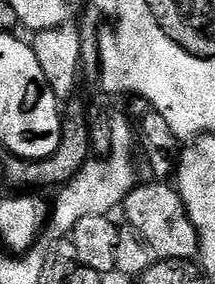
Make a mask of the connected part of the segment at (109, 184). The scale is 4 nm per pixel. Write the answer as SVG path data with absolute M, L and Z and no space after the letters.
M124 116L113 117L109 125L112 146L110 155L105 160L107 169L103 172L101 165L89 162L83 167L83 171L78 172L69 183L58 189L56 196L59 197L56 198L55 204L53 200L53 207L50 209L49 219L45 225L45 236L48 236L48 241L54 242L70 237L77 222L81 222L81 218L111 216L114 208L116 211L126 200L131 189L136 187L137 179L135 180L134 174L131 173L131 164L127 161L127 135L133 132L133 128L128 117Z

